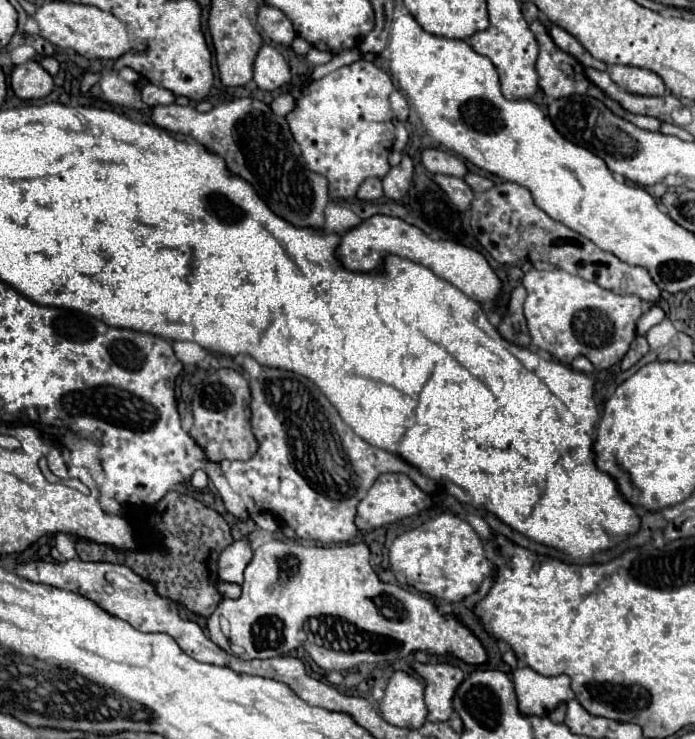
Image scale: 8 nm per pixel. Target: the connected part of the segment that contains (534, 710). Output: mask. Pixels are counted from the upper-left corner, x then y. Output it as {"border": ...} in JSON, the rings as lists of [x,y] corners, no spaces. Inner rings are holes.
{"border":[[[523,666],[515,670],[513,682],[521,714],[549,714],[559,704],[575,698],[569,686],[571,678],[565,674],[543,676]]]}

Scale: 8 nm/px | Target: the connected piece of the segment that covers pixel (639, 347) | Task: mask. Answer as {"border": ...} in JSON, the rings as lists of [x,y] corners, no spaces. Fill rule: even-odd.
{"border":[[[637,336],[637,338],[631,342],[629,352],[627,352],[625,358],[621,360],[621,368],[623,368],[623,370],[629,370],[629,368],[631,368],[639,358],[643,358],[647,352],[649,352],[647,340],[645,340],[643,336]]]}

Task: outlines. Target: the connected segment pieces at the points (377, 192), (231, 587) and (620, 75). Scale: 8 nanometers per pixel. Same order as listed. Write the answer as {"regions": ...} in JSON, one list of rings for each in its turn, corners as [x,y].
{"regions":[[[[367,178],[357,190],[357,198],[361,200],[377,200],[381,196],[383,196],[383,188],[381,188],[379,178]]],[[[219,582],[219,584],[217,584],[217,588],[219,588],[221,596],[225,596],[225,598],[239,598],[239,594],[241,594],[241,586],[237,586],[237,584]]],[[[609,66],[607,72],[619,88],[631,94],[641,94],[641,96],[663,96],[665,94],[663,80],[651,70],[637,68],[637,66]]]]}

